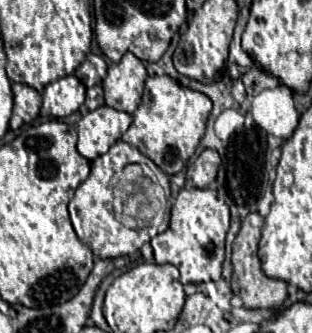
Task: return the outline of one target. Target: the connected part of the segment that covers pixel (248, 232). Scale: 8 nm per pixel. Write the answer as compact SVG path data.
M258 212L248 214L242 220L242 228L232 244L232 292L242 298L244 308L276 308L286 300L286 290L288 284L282 280L268 278L262 268L260 268L260 258L258 258L258 242L260 242L260 230L264 226L264 218Z

